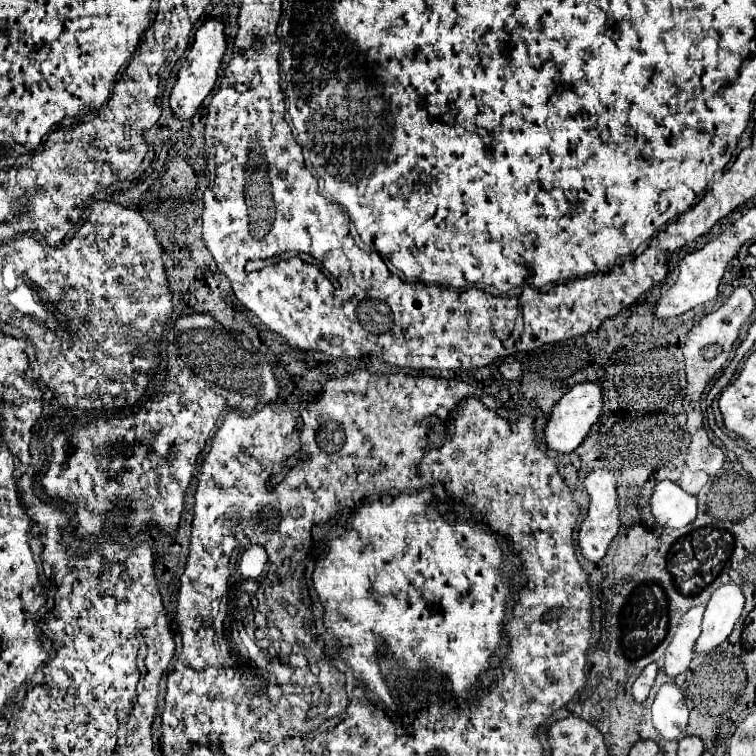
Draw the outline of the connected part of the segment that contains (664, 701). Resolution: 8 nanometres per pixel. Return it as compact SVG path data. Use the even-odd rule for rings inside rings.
M666 682L660 686L656 700L652 704L652 722L654 728L666 740L676 740L686 730L688 708L686 698L676 686L676 682Z

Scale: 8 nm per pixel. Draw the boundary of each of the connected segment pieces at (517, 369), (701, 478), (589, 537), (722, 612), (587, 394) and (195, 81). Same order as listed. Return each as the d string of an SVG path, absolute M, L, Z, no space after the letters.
M504 362L502 366L500 366L500 372L502 372L502 376L506 378L506 380L518 380L518 378L522 378L522 366L520 366L520 362Z
M684 468L682 476L680 476L680 480L678 480L678 484L684 486L684 490L690 492L690 494L698 494L698 490L700 490L706 482L708 482L708 474L704 474L704 472L692 472L690 468Z
M598 468L588 474L584 480L584 486L590 494L590 508L586 520L580 524L578 532L578 544L582 550L582 556L590 562L598 562L604 558L612 538L620 530L620 508L618 508L618 492L616 492L616 474L610 468Z
M736 582L720 586L706 606L702 634L694 646L694 652L710 652L718 644L722 644L730 636L734 624L738 622L742 608L744 608L742 586Z
M582 382L582 384L572 386L560 398L560 402L554 406L554 410L550 414L550 420L546 424L544 436L546 436L548 448L552 448L556 452L572 452L572 450L576 450L576 446L580 446L584 442L590 428L600 418L602 404L604 404L604 390L602 390L602 386L598 382Z
M212 18L208 22L204 22L192 42L192 48L188 52L188 58L184 60L180 72L178 72L178 80L172 88L170 94L170 108L174 110L174 114L178 118L190 118L192 114L196 114L198 106L204 102L204 98L212 92L216 78L218 78L218 70L222 66L222 58L226 54L226 36L224 36L224 22L220 18Z

